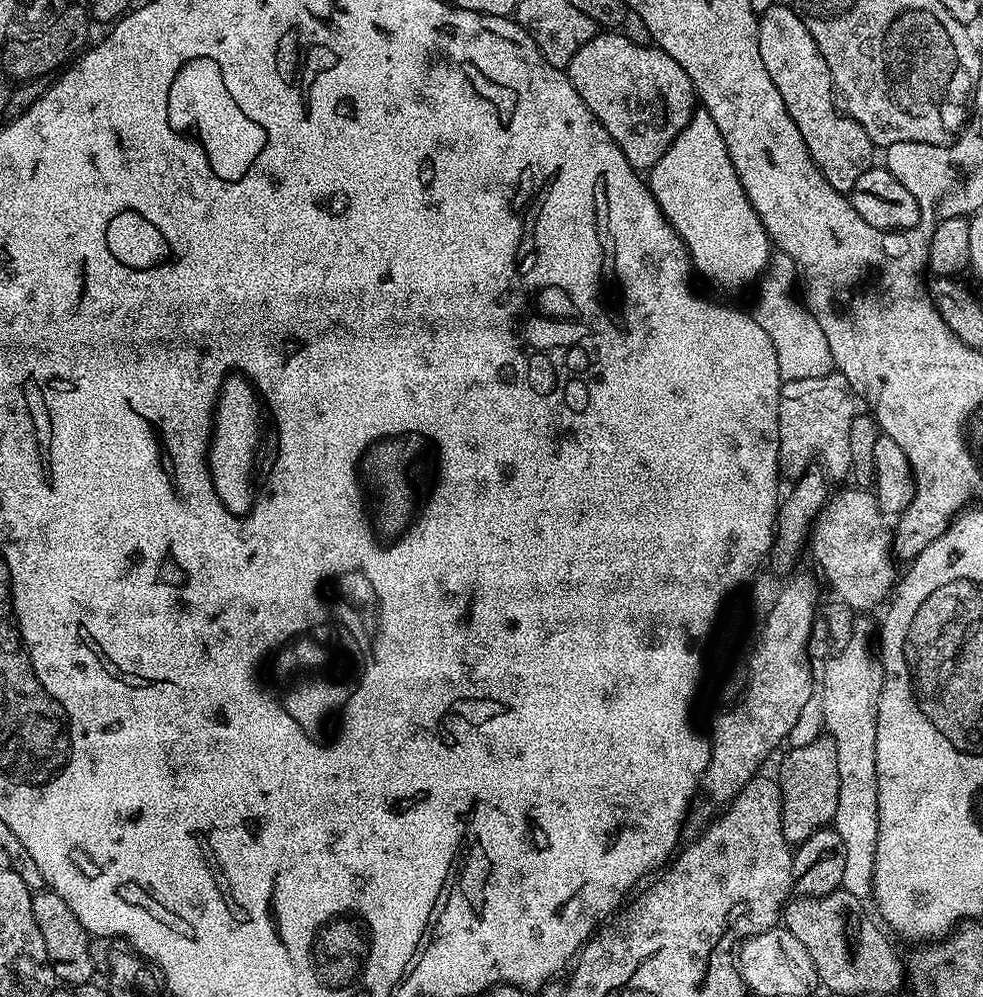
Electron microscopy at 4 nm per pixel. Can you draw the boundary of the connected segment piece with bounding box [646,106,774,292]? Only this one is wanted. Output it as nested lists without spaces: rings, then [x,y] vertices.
[[[703,106],[693,111],[690,122],[686,122],[678,138],[670,142],[666,154],[658,158],[653,168],[647,169],[646,183],[662,214],[688,248],[692,267],[699,275],[701,272],[710,283],[717,284],[728,292],[736,292],[747,284],[755,285],[759,281],[774,255],[774,245],[754,206],[750,206],[746,190],[742,190],[742,182],[734,170],[734,162],[730,162],[726,142],[722,142],[722,130],[718,130],[714,118],[710,118]]]

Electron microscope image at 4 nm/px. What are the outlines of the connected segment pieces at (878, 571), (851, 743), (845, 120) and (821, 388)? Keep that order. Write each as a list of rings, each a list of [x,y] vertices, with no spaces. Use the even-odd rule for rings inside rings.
[[[859,486],[831,497],[816,518],[810,537],[810,556],[820,567],[837,601],[853,610],[883,605],[898,580],[892,554],[893,533],[884,525],[885,513],[876,505],[875,495]]]
[[[857,619],[852,625],[850,642],[846,642],[844,649],[831,657],[832,661],[824,668],[824,681],[821,684],[819,681],[818,684],[818,695],[822,698],[822,710],[824,711],[824,732],[834,742],[838,752],[838,810],[834,827],[842,838],[842,846],[846,846],[846,870],[842,874],[842,888],[843,891],[861,898],[868,898],[872,895],[872,871],[878,842],[878,782],[876,781],[874,742],[876,741],[878,702],[884,681],[884,666],[874,651],[873,636],[874,624],[872,628],[870,621]]]
[[[782,2],[778,6],[759,13],[758,19],[760,21],[758,50],[762,50],[762,63],[766,65],[770,78],[774,78],[774,86],[778,86],[778,94],[782,94],[782,102],[786,110],[790,118],[794,118],[798,126],[798,134],[802,134],[802,142],[806,142],[806,150],[810,150],[810,158],[818,166],[818,170],[822,170],[826,182],[830,182],[834,190],[845,194],[851,193],[854,182],[858,182],[858,178],[862,178],[862,174],[866,174],[866,170],[873,167],[874,145],[871,138],[866,134],[866,130],[862,130],[862,126],[858,126],[858,122],[854,122],[854,118],[838,111],[838,100],[834,95],[830,70],[810,30],[806,30],[806,22],[802,22],[795,7],[788,5],[787,8],[787,3]]]
[[[833,370],[822,378],[806,378],[805,380],[784,380],[780,385],[778,398],[778,462],[781,473],[788,472],[799,474],[809,467],[808,456],[813,456],[813,461],[828,473],[833,481],[847,477],[852,470],[850,458],[850,426],[852,420],[858,415],[857,397],[852,391],[850,382],[841,372]]]

